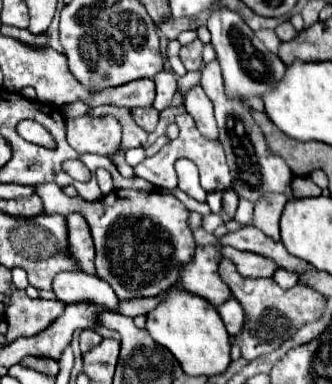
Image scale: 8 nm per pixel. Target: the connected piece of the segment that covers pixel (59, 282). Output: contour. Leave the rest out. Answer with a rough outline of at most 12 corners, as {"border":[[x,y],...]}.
{"border":[[61,272],[53,280],[57,300],[97,302],[117,312],[119,298],[93,274]]}

